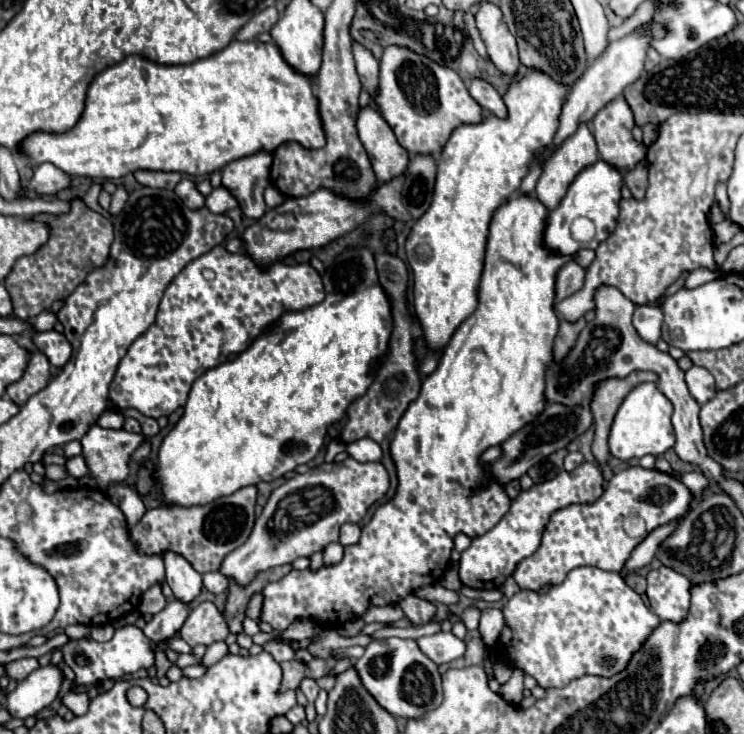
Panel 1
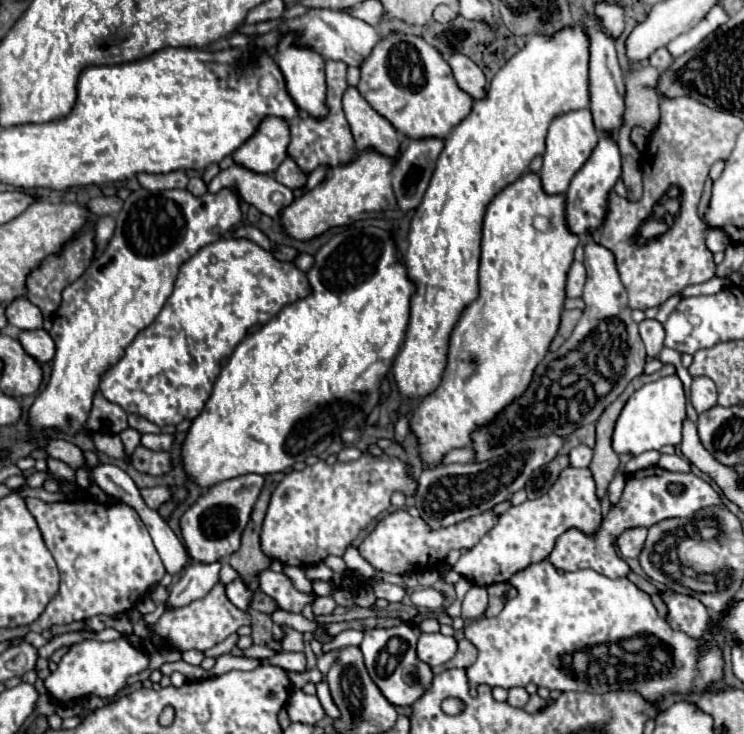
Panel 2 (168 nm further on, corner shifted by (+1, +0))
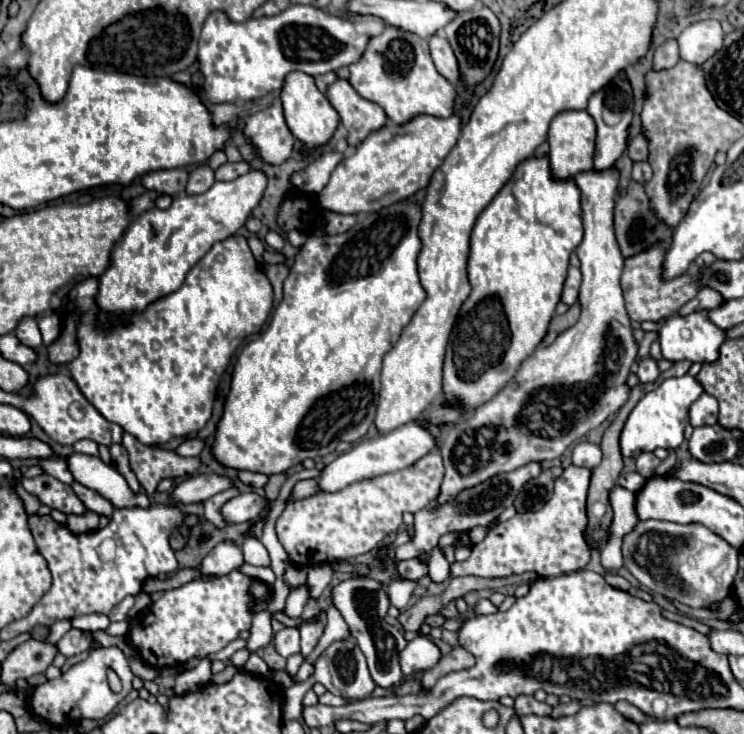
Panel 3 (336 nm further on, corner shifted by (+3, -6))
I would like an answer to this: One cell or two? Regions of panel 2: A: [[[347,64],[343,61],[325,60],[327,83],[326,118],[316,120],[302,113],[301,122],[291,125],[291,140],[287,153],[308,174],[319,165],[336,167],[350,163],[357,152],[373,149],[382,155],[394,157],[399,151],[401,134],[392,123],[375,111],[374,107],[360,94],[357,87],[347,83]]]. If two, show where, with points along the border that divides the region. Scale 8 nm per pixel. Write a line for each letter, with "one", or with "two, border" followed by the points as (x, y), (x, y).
A: two, border (348, 85), (341, 97), (341, 108), (347, 120), (356, 152)

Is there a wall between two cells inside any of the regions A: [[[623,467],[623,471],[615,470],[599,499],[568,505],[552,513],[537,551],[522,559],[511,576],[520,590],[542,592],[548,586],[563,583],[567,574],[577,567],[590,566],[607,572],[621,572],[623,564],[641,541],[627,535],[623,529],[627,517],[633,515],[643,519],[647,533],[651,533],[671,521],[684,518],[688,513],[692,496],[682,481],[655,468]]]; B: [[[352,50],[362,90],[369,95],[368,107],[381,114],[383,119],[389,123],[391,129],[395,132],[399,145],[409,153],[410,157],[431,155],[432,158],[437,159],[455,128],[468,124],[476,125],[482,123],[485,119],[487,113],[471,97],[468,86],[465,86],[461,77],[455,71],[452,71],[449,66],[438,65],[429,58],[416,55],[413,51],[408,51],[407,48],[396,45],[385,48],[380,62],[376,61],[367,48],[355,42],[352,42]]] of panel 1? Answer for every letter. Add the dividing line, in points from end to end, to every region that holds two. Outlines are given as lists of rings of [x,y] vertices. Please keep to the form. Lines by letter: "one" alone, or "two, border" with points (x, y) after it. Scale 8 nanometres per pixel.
A: one
B: two, border (380, 62), (378, 95), (375, 99), (380, 113)

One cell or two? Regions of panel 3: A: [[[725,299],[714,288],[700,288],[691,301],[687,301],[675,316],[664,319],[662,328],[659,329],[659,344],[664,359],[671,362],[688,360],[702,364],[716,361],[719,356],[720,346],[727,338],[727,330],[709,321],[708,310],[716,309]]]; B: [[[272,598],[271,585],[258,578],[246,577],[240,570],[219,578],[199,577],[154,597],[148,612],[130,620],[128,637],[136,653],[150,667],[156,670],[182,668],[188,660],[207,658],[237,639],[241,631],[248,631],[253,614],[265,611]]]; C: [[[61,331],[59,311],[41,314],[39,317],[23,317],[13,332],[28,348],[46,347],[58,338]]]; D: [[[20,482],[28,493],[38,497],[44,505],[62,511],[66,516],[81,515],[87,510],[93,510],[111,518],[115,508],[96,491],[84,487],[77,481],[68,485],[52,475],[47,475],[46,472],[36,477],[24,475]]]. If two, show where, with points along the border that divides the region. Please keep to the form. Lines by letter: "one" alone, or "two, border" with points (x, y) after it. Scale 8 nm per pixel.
A: two, border (707, 310), (704, 308), (686, 315), (680, 315), (678, 312)
B: two, border (251, 578), (247, 592), (252, 600), (250, 607), (252, 614)
C: two, border (37, 317), (37, 327), (44, 346)
D: two, border (71, 485), (73, 492), (87, 509)

